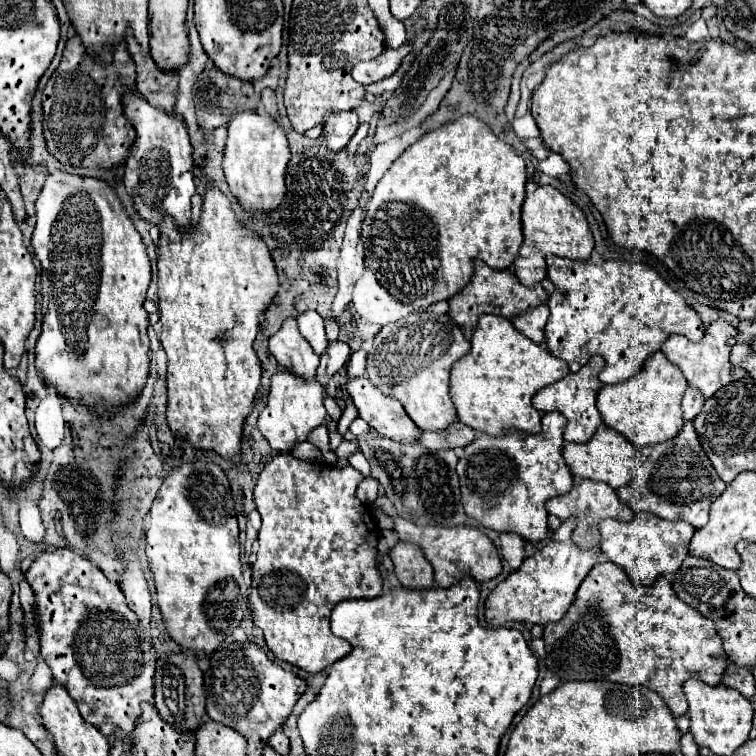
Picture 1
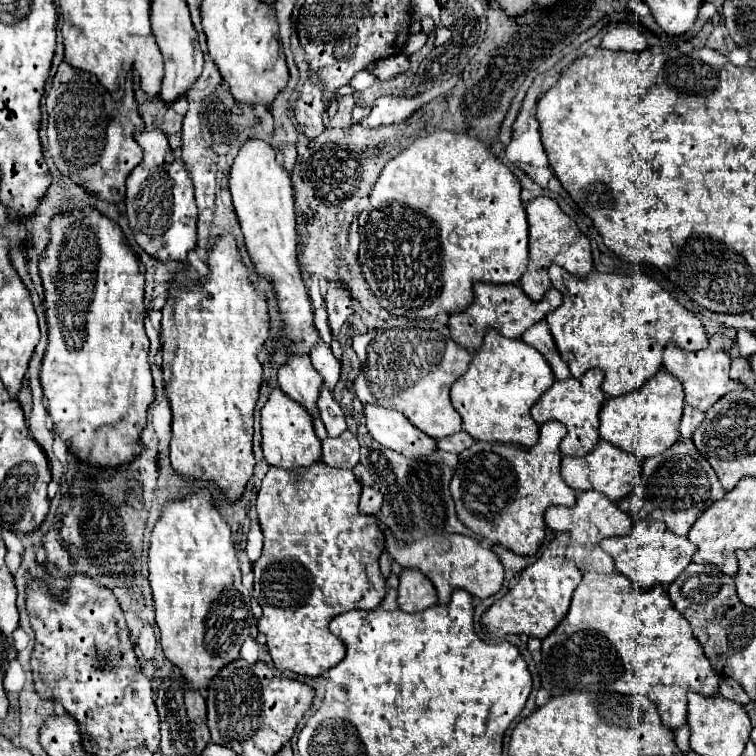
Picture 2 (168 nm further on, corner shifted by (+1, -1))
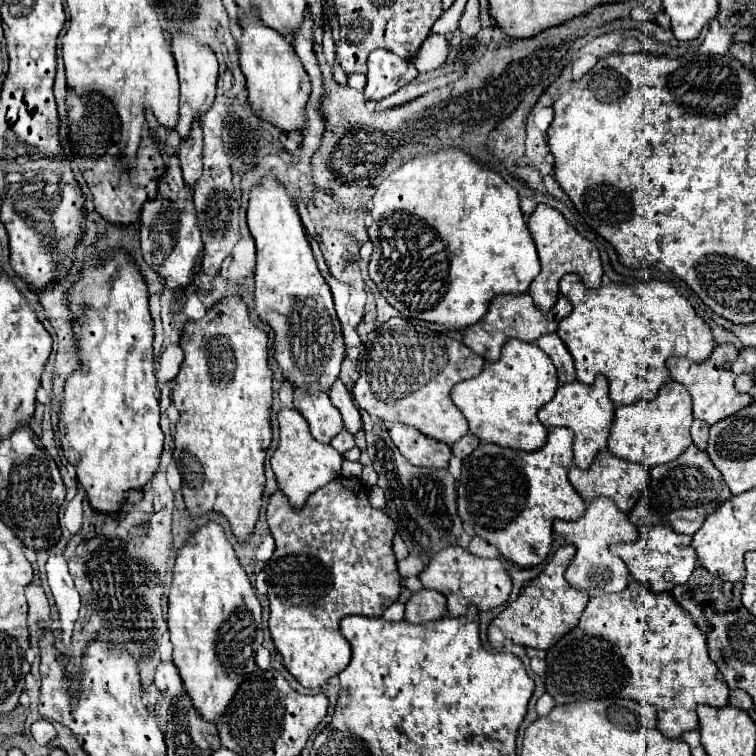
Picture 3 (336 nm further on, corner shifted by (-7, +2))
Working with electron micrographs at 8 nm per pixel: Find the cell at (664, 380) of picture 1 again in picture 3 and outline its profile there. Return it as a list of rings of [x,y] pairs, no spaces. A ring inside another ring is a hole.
[[[668,380],[656,398],[652,400],[638,400],[634,404],[618,406],[614,424],[608,436],[608,448],[618,458],[640,462],[648,470],[662,464],[672,462],[692,444],[690,438],[690,422],[692,422],[692,402],[686,386],[680,382]]]

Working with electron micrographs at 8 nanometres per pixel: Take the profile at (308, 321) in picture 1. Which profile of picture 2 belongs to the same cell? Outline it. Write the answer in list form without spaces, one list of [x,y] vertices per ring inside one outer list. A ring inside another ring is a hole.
[[[320,341],[320,345],[316,345],[314,351],[310,351],[310,359],[312,359],[312,365],[318,369],[318,373],[322,375],[324,385],[332,393],[336,383],[338,383],[338,379],[340,379],[340,363],[332,355],[330,347],[324,341]]]

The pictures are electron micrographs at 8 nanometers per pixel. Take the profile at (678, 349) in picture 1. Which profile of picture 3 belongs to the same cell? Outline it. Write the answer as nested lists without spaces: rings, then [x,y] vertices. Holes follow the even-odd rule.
[[[728,342],[716,346],[704,362],[692,362],[688,358],[678,358],[678,356],[668,358],[668,370],[670,370],[672,380],[684,384],[692,396],[694,418],[702,418],[708,426],[734,414],[734,410],[748,406],[752,400],[750,394],[740,394],[734,388],[734,372],[730,370],[730,364],[736,358],[738,358],[738,348],[734,348],[734,344],[728,344]]]

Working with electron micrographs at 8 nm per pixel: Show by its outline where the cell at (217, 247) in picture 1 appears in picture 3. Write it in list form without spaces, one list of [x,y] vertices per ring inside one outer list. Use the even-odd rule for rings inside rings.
[[[230,294],[226,298],[222,298],[220,302],[216,302],[212,308],[208,308],[206,312],[206,322],[204,320],[196,320],[196,322],[188,322],[184,328],[184,336],[180,340],[180,346],[184,350],[184,360],[180,366],[180,374],[174,380],[172,386],[172,396],[174,396],[174,406],[180,412],[180,420],[176,422],[176,432],[174,432],[174,458],[178,462],[180,474],[182,474],[182,494],[184,494],[184,502],[186,508],[190,510],[190,514],[198,516],[204,512],[220,512],[228,518],[232,532],[238,540],[246,540],[248,534],[252,534],[252,528],[258,520],[260,514],[260,504],[262,504],[262,492],[264,492],[264,458],[266,458],[266,450],[270,446],[272,440],[272,432],[270,432],[270,404],[272,404],[272,370],[268,366],[268,332],[260,330],[248,314],[248,306],[242,300],[240,294]]]

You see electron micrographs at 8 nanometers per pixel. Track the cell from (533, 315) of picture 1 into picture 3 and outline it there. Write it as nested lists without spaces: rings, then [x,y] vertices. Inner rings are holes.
[[[550,332],[550,334],[544,334],[536,340],[536,344],[550,356],[550,360],[554,362],[556,370],[558,370],[558,380],[560,384],[566,384],[566,382],[572,382],[576,380],[576,370],[574,370],[574,362],[572,362],[572,356],[568,352],[568,348],[564,346],[564,342],[560,340],[560,336],[556,332]]]

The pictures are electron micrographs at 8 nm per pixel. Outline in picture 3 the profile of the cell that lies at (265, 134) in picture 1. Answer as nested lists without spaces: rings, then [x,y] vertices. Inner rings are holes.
[[[272,172],[250,190],[248,228],[256,240],[256,312],[274,328],[278,366],[294,386],[320,382],[324,390],[330,390],[340,374],[340,362],[344,360],[340,320],[330,288],[306,240],[298,210]]]

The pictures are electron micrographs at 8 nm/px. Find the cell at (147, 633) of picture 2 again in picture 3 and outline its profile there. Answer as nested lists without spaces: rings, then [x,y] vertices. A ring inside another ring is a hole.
[[[160,662],[160,666],[156,668],[154,684],[158,686],[158,690],[160,690],[168,700],[174,700],[174,698],[176,698],[178,694],[182,694],[182,690],[184,690],[176,666],[170,664],[170,662]]]

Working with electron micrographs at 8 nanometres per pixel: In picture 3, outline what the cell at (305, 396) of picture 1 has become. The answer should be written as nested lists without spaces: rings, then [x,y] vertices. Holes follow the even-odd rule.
[[[282,408],[278,412],[278,426],[280,426],[280,442],[270,464],[282,492],[286,492],[292,506],[300,508],[314,490],[326,486],[332,478],[336,478],[336,474],[340,474],[342,456],[330,444],[318,442],[310,434],[306,418],[296,408]]]

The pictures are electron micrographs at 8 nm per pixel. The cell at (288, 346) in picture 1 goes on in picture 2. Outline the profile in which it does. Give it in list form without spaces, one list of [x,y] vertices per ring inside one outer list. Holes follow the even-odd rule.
[[[288,355],[288,361],[278,371],[278,385],[280,389],[294,401],[298,401],[302,407],[308,409],[308,413],[314,419],[314,431],[318,439],[326,439],[328,436],[324,423],[318,413],[318,397],[322,389],[322,377],[312,367],[308,355]]]

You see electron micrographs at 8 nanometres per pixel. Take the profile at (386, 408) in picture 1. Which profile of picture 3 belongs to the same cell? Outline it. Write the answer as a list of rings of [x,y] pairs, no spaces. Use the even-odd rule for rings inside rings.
[[[390,424],[388,426],[390,438],[398,446],[398,450],[414,464],[414,466],[448,466],[448,460],[452,458],[450,446],[444,442],[438,442],[434,438],[424,436],[414,426],[408,424]]]

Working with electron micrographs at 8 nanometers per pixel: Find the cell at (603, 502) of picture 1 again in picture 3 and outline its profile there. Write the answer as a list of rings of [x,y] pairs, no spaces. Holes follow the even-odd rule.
[[[598,496],[588,504],[582,518],[578,518],[574,522],[554,520],[554,530],[568,544],[576,546],[576,556],[572,558],[572,562],[570,562],[570,566],[566,570],[566,580],[572,586],[586,590],[590,596],[618,592],[618,590],[626,588],[626,584],[628,584],[628,568],[618,556],[610,554],[608,546],[612,542],[634,542],[638,538],[638,528],[628,520],[628,514],[622,512],[614,504],[614,500],[610,500],[606,496]]]

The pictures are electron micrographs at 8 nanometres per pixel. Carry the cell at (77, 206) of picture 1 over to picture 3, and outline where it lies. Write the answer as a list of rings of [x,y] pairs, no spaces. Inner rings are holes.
[[[124,250],[108,254],[94,252],[82,266],[80,278],[68,290],[68,308],[74,316],[72,332],[78,344],[80,368],[66,378],[64,398],[60,406],[60,446],[66,458],[74,464],[76,476],[82,482],[94,510],[118,510],[124,504],[124,492],[144,488],[158,468],[164,434],[160,430],[160,406],[156,400],[154,378],[154,326],[148,312],[148,286],[140,270],[122,270],[130,258]]]

